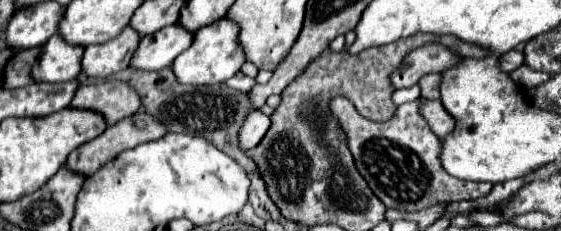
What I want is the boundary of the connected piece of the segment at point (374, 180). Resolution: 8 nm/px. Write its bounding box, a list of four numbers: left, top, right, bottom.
[330,100,492,212]

